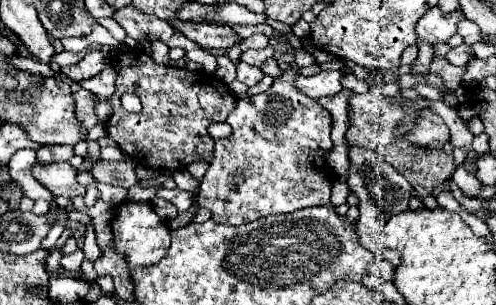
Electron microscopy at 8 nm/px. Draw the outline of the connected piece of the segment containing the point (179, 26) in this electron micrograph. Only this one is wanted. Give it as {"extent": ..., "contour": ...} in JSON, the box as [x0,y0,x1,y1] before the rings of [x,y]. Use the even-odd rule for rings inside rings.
{"extent":[170,21,242,49],"contour":[[[178,21],[170,23],[178,33],[188,37],[190,41],[198,43],[200,47],[224,47],[230,49],[234,43],[240,43],[242,39],[238,37],[236,31],[230,27],[220,27],[220,25],[208,25],[208,23],[192,23],[192,21]]]}

